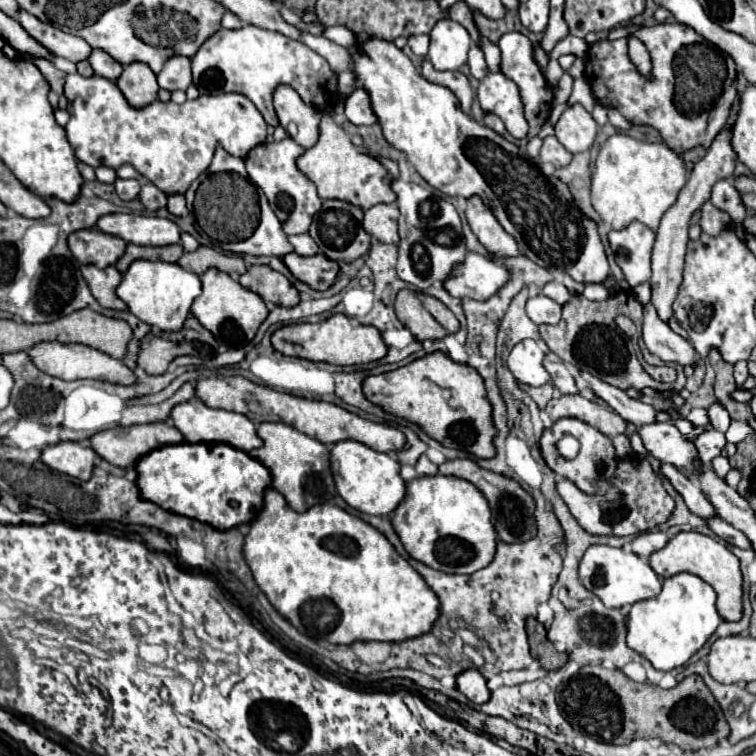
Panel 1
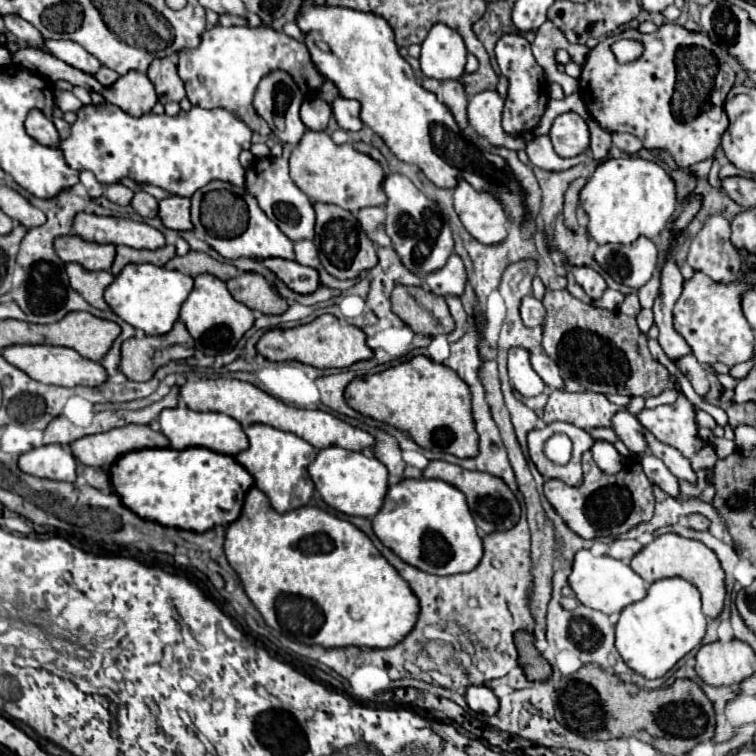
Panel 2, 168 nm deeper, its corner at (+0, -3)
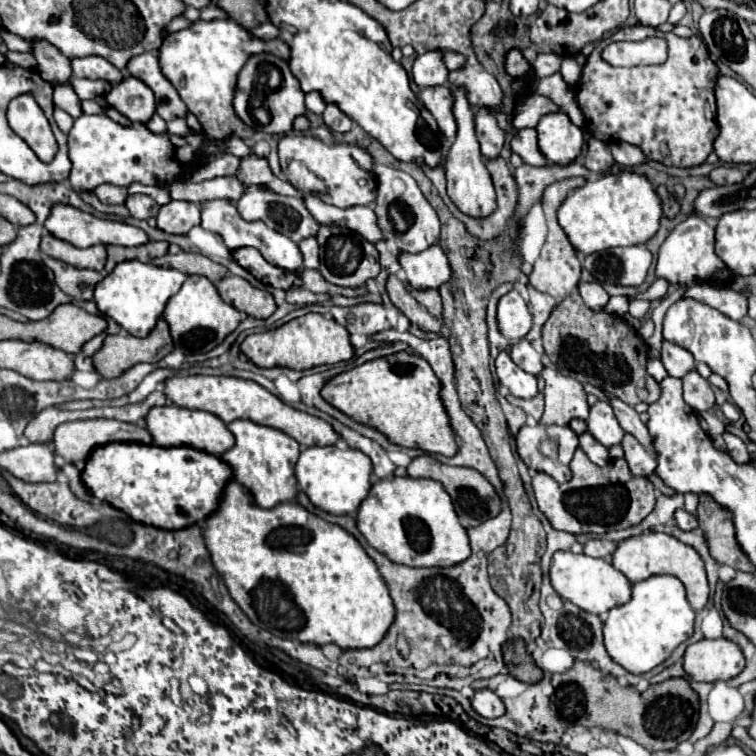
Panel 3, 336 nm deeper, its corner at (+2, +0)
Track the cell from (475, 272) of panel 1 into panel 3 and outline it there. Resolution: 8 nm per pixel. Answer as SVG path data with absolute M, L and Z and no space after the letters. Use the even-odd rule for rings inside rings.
M433 245L417 255L399 253L401 269L413 289L439 289L451 277L449 261L439 245Z

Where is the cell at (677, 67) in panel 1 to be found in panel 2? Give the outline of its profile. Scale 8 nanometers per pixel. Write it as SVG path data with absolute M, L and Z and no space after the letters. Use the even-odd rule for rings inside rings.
M667 22L653 34L625 30L619 36L607 36L589 54L579 76L579 92L587 104L589 114L609 132L629 132L637 136L645 148L667 148L679 168L689 168L715 154L721 136L727 128L727 114L723 102L735 84L735 70L727 54L715 52L715 44L703 32L689 32L687 28ZM621 38L633 38L643 44L643 54L629 64L619 64L611 44Z

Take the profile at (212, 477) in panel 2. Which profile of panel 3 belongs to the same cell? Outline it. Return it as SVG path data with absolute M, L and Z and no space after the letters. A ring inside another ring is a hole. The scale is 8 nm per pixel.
M107 443L95 447L81 473L81 481L93 497L127 513L137 523L159 529L181 529L205 521L217 509L223 487L231 481L231 477L229 465L211 453L197 451L193 447L157 447L141 443Z

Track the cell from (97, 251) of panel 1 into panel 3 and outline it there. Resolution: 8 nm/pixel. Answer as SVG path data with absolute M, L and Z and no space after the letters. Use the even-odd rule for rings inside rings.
M43 231L43 235L41 235L41 251L53 259L59 259L59 261L71 265L71 267L93 269L93 271L103 271L103 265L107 259L105 245L93 245L87 249L79 249L67 241L53 237L47 231Z

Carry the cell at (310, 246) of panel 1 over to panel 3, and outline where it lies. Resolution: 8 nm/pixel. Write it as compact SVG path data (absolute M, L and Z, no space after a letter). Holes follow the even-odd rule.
M307 237L299 243L307 269L319 269L319 243L315 237Z

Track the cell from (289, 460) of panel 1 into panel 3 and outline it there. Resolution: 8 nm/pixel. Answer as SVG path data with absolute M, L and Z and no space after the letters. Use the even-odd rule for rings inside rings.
M245 419L231 421L227 429L235 437L235 445L221 455L221 459L231 467L233 481L241 483L253 495L253 501L259 507L275 507L277 503L291 501L297 495L297 479L293 467L301 453L301 447L295 439L277 431L273 427L257 425Z

